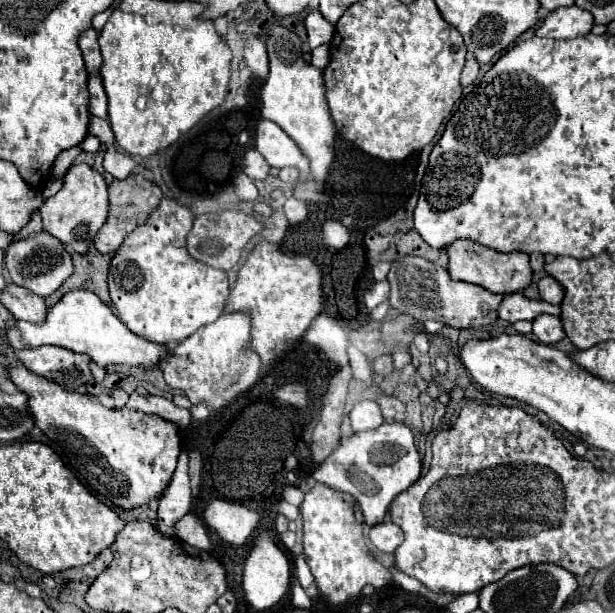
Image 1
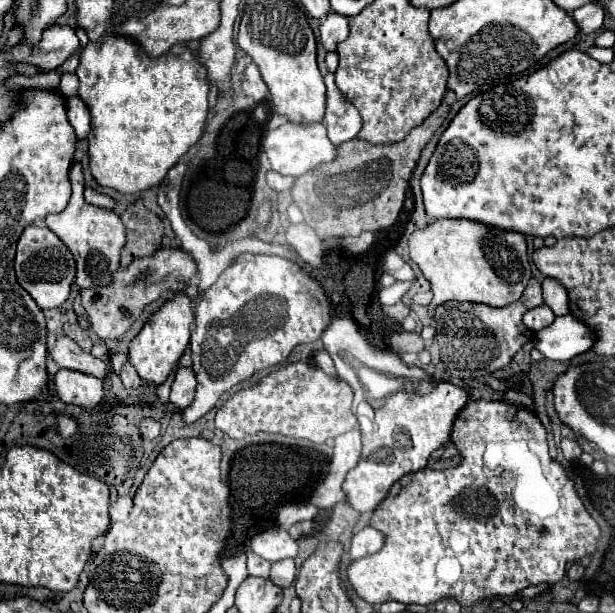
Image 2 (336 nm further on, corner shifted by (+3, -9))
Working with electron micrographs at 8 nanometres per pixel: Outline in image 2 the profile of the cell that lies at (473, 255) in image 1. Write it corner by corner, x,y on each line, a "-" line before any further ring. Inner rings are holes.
436,219
410,235
410,257
432,285
432,305
472,301
504,307
522,297
532,273
526,257
526,237
470,219

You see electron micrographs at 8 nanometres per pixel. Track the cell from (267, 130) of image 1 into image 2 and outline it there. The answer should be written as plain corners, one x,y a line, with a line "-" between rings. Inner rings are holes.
286,123
286,125
282,125
274,131
266,131
262,141
268,141
268,143
262,143
262,147
268,155
268,161
270,161
272,169
280,175
298,177
298,175
304,175
306,171
318,167
320,163
334,161
334,157
336,157
336,145
328,139
324,123
308,123
308,125

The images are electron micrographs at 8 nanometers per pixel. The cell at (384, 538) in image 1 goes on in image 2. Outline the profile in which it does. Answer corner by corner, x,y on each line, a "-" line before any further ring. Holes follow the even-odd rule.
364,527
362,531
358,531
352,537
352,545
350,545
350,557
352,559
360,559
366,555
376,553
380,547
384,545
384,535
380,535
380,531
372,529
372,527

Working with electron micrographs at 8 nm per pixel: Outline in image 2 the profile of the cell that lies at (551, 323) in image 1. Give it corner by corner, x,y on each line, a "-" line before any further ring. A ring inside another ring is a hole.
572,315
556,317
552,325
534,333
534,347
552,361
570,361
596,343
596,333

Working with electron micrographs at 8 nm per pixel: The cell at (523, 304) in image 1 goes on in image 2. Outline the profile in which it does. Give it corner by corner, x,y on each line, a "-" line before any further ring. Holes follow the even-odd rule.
540,305
540,307
530,309
530,311
524,315
524,325
526,325
530,331
536,333
536,331
548,327
554,319
556,319
556,315
552,313
552,309
550,309
548,305

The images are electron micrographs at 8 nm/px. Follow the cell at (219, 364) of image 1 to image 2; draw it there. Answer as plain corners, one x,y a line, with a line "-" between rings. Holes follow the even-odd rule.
180,367
178,373
176,373
176,379
172,383
170,405
182,411
192,401
194,389
196,389
196,377
192,375
192,369
190,367

